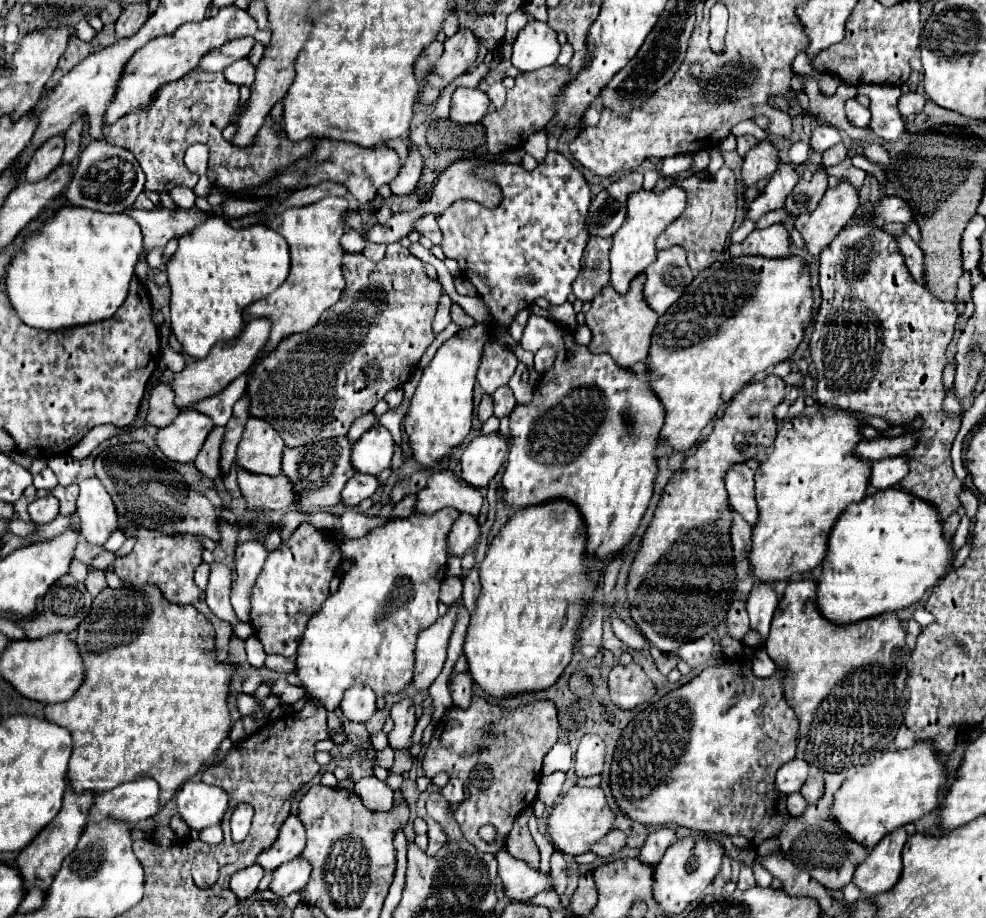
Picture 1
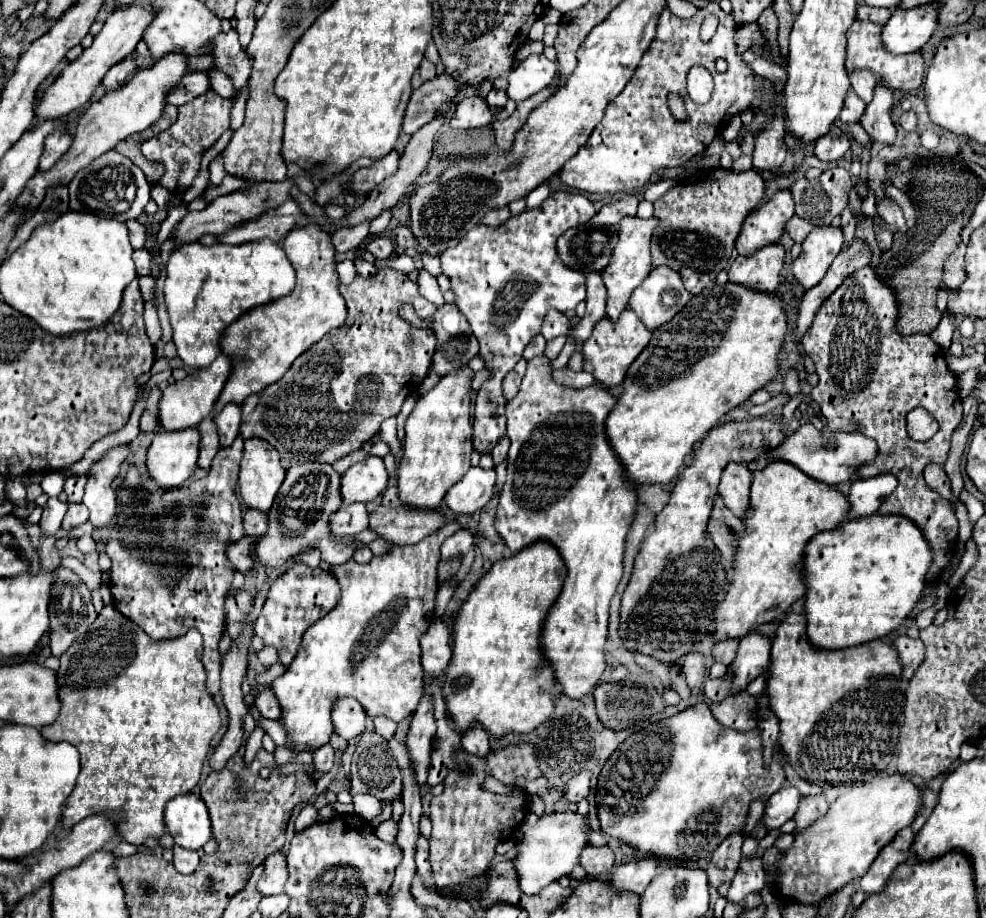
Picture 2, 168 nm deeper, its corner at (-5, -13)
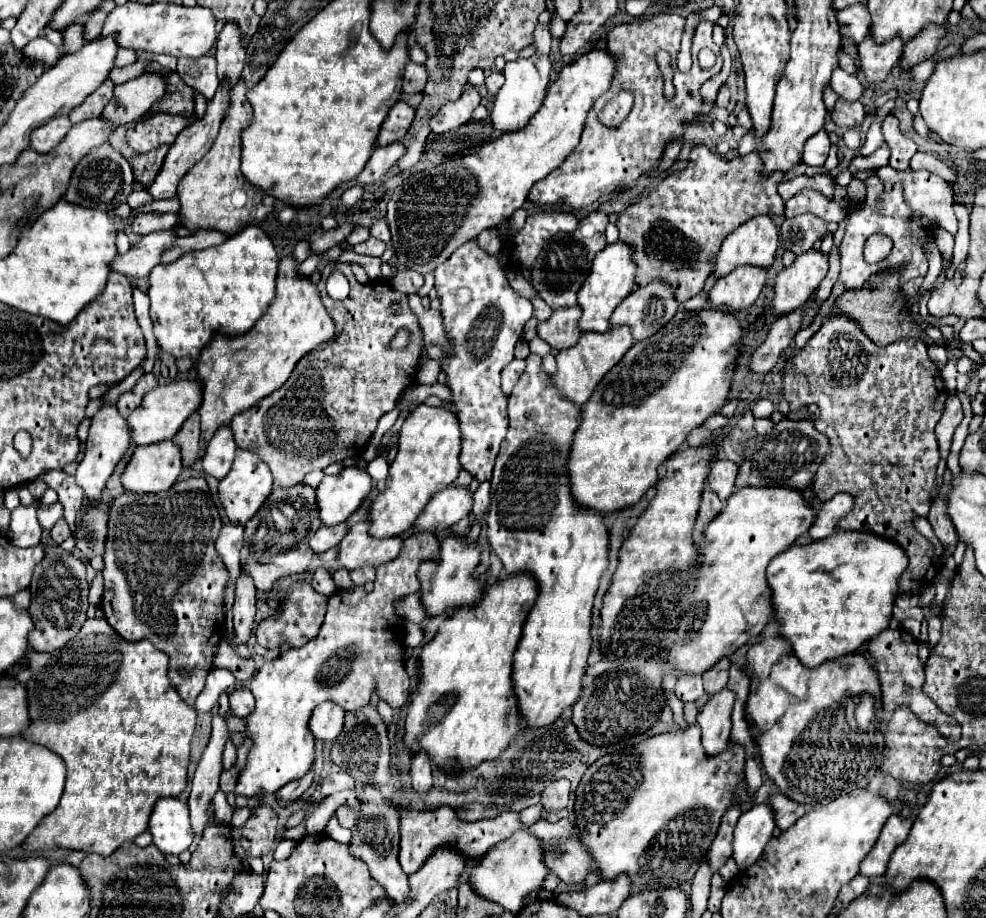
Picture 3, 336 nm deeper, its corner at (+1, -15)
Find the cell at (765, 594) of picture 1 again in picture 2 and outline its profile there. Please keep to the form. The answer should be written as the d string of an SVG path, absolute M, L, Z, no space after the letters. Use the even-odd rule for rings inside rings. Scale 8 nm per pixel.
M759 631L747 633L739 641L737 659L729 665L735 673L733 693L739 693L753 681L757 675L765 675L771 665L771 639L761 635Z

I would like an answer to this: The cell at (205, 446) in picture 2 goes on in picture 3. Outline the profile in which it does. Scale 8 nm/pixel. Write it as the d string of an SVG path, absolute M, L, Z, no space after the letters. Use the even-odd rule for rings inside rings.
M195 411L193 415L189 415L189 419L185 419L185 427L181 427L181 431L177 431L177 435L171 439L181 449L181 457L185 465L191 465L199 455L203 455L203 449L201 449L203 443L199 435L201 435L199 413Z

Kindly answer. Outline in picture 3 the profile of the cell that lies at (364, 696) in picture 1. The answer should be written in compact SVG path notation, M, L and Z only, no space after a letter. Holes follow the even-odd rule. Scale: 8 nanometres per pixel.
M321 703L313 709L309 719L309 729L315 739L321 741L335 741L337 735L343 731L343 717L345 711L337 703Z

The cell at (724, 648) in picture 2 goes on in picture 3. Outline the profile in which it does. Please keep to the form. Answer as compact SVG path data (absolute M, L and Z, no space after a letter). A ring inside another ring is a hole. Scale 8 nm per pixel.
M721 659L717 665L713 665L709 671L703 673L703 683L705 683L707 695L713 695L713 693L721 691L727 685L729 665L731 665L729 659Z

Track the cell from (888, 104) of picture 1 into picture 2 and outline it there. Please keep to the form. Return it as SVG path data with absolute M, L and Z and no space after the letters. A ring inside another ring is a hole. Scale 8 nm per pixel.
M875 87L873 91L873 101L867 105L863 117L861 117L861 127L869 133L873 141L881 143L895 143L897 139L897 129L891 119L891 109L895 105L895 95L887 87Z

